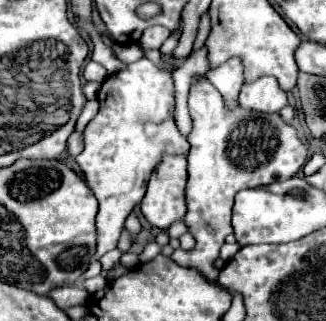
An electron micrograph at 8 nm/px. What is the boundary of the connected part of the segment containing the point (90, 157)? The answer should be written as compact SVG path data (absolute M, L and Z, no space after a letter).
M141 59L137 63L127 65L121 73L109 75L99 93L99 113L87 123L83 131L85 139L85 149L81 155L77 155L77 163L85 175L85 181L89 183L91 191L95 193L99 201L99 215L97 215L97 253L95 257L101 259L107 251L117 247L123 223L127 215L133 211L137 203L141 203L145 195L145 185L151 175L151 171L157 167L157 163L163 159L163 155L187 155L189 153L189 143L187 139L179 133L175 121L173 121L173 109L175 109L175 97L173 97L173 77L171 69L159 69L155 67L149 59Z

